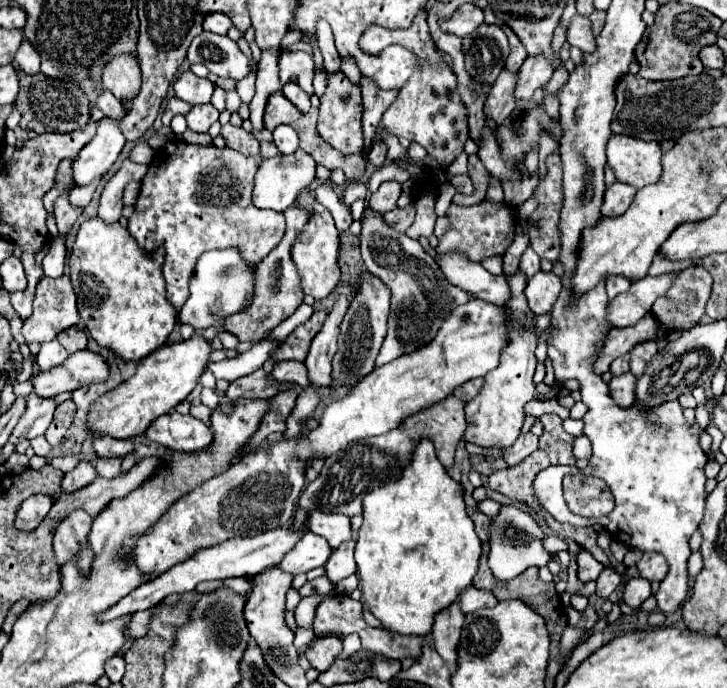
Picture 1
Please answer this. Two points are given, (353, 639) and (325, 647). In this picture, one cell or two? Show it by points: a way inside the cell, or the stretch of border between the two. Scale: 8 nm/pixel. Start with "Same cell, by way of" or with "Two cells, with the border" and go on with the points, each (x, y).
Two cells, with the border (337, 660), (337, 656), (343, 650), (342, 639)

